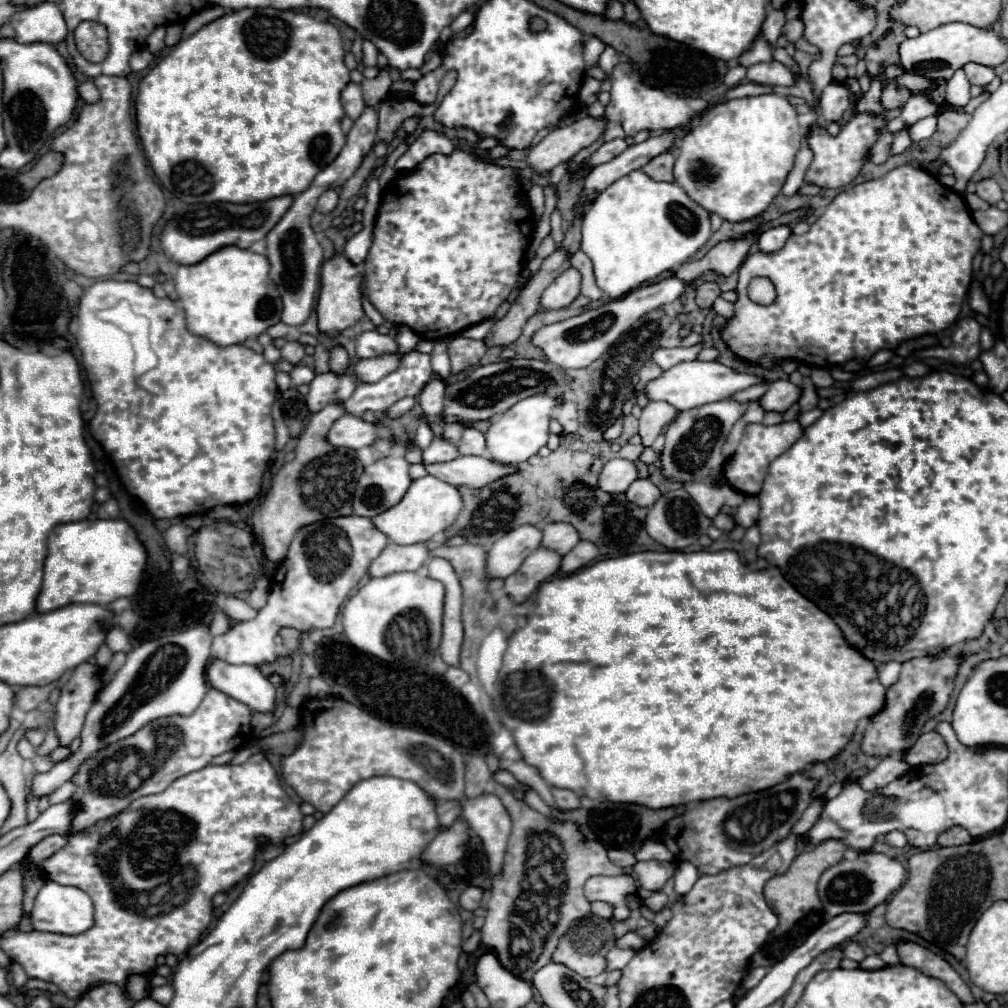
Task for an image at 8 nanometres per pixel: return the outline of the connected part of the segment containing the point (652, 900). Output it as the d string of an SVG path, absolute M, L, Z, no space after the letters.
M654 892L650 898L646 898L644 900L644 906L648 906L650 910L654 910L654 912L658 912L658 910L662 910L664 906L668 904L668 896L664 894L664 892Z

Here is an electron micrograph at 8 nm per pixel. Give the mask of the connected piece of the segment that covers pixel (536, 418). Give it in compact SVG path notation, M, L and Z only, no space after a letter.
M550 394L528 396L520 400L512 408L508 408L502 416L494 418L488 432L486 432L486 448L490 458L500 464L518 464L534 456L542 446L546 446L550 436L550 420L554 418L554 410L560 406L562 398Z

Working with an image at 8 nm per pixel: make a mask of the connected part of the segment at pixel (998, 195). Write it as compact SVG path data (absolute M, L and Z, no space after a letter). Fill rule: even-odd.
M988 178L988 180L980 180L976 184L976 194L986 200L988 204L998 204L1002 200L1002 188L996 184L996 180Z

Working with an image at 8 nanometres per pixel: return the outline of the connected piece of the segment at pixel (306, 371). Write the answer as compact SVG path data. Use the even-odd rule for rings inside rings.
M294 366L290 372L292 378L292 386L300 386L300 384L310 384L314 380L314 370L310 370L308 366Z

